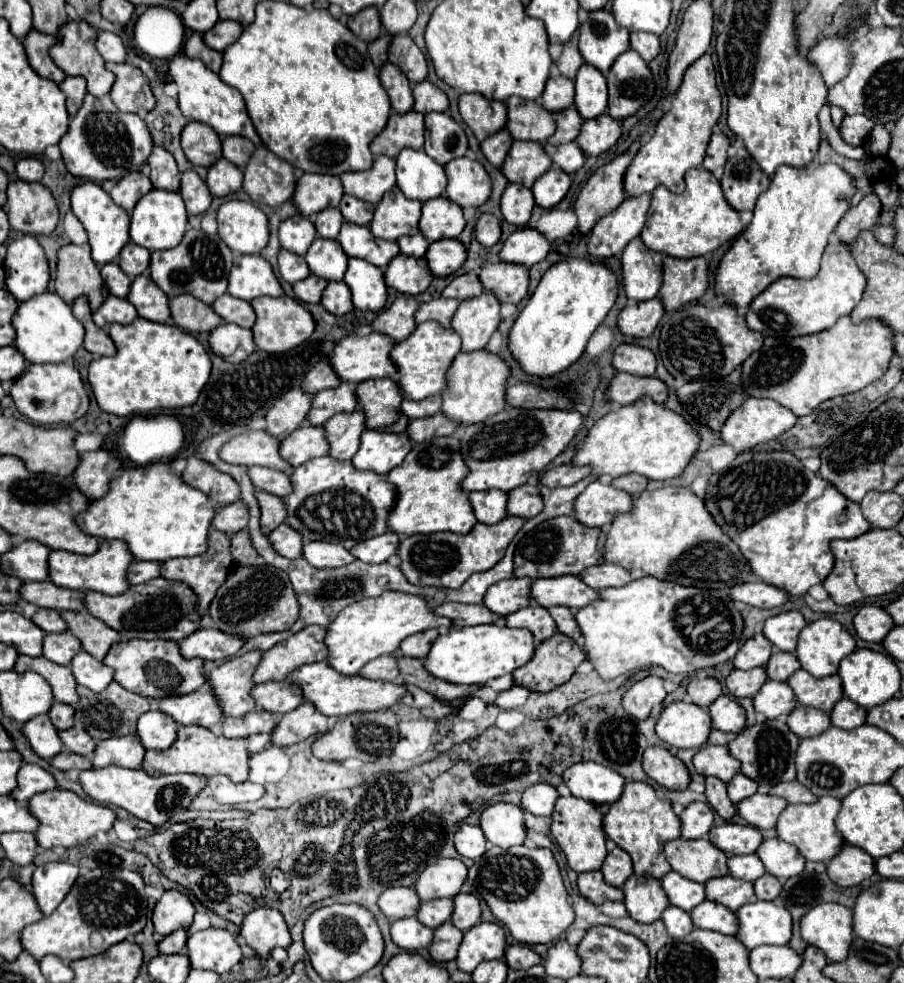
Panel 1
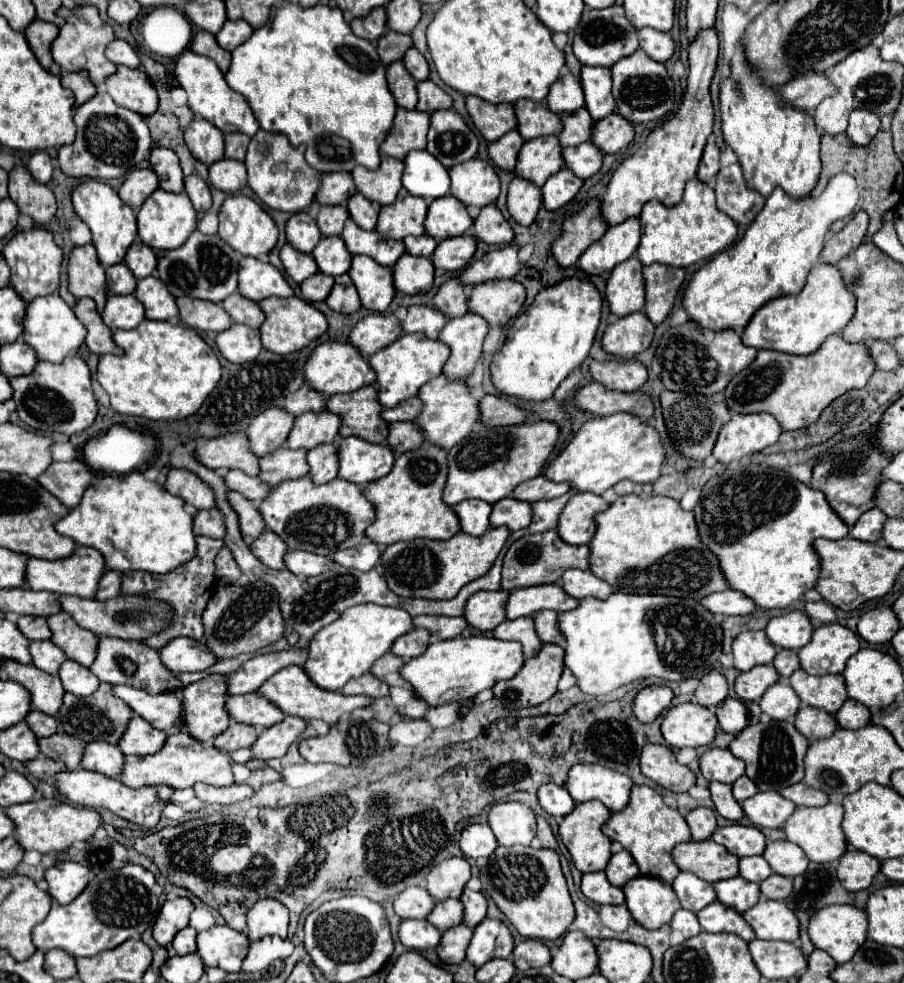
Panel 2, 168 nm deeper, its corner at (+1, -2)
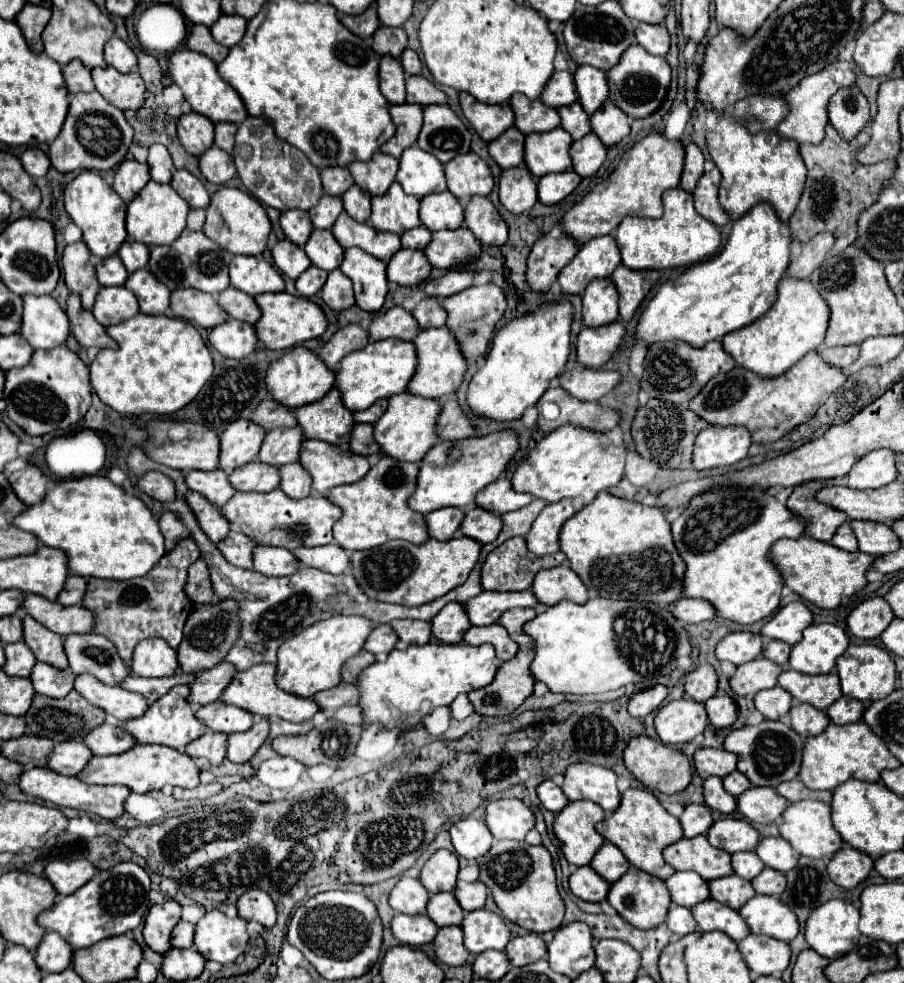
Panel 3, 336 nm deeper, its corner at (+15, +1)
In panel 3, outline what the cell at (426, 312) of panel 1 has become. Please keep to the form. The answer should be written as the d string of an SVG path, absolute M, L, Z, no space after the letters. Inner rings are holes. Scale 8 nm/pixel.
M395 305L387 309L385 313L377 315L369 327L371 341L381 341L389 337L399 337L405 341L413 341L413 337L419 333L419 323L413 317L411 311L405 311L403 307Z

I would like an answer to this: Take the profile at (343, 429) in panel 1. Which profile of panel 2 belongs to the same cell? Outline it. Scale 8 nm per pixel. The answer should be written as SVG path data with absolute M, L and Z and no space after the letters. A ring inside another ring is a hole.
M323 444L319 448L313 448L307 454L309 464L309 478L313 484L327 484L335 478L339 470L339 460L335 454L335 444Z

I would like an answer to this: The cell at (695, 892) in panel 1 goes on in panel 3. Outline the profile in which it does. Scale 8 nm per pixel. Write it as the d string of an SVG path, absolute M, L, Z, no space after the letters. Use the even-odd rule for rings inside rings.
M677 871L665 879L665 885L675 905L693 907L695 903L701 903L709 897L707 881L701 879L695 871Z

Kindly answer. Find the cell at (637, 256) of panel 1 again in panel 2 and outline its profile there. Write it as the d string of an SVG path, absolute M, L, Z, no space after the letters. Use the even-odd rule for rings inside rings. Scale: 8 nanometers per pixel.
M635 256L613 268L605 288L605 300L613 316L621 318L643 310L645 292L643 292L641 270L643 264Z

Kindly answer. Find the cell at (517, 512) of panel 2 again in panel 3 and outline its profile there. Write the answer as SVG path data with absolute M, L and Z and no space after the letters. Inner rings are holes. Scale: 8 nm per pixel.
M473 507L467 511L465 521L461 523L461 533L477 539L479 543L491 543L501 531L501 515L489 513L487 509Z

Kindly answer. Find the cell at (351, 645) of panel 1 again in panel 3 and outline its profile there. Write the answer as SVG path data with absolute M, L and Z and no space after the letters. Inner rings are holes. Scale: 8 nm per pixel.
M333 615L303 629L277 651L277 685L299 697L313 697L317 691L339 685L343 663L363 649L373 627L375 623L363 615Z

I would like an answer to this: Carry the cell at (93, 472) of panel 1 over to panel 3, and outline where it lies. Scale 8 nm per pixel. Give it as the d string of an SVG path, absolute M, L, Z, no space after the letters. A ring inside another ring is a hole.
M29 465L29 467L9 475L9 483L13 485L13 489L21 497L21 501L25 501L25 505L35 505L41 499L45 499L49 481L51 479L37 465Z

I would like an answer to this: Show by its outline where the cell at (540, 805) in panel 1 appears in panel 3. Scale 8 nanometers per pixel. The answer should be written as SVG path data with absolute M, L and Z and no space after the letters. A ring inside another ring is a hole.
M543 781L539 787L537 787L537 795L539 795L539 801L545 809L553 811L553 813L559 813L567 803L569 799L563 795L563 791L553 783L553 781Z

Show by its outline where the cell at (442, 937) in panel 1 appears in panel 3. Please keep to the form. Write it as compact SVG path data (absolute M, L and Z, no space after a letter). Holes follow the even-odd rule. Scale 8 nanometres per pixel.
M441 927L433 939L435 957L447 965L463 965L469 957L467 949L463 947L463 931L461 927Z

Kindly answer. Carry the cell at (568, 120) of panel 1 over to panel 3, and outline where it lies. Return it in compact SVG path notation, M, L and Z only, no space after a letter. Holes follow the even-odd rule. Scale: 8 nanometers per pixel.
M577 101L573 105L569 105L569 107L557 109L557 113L561 117L561 127L573 137L573 141L585 137L591 131L589 115L583 113L583 109L581 109L581 105Z

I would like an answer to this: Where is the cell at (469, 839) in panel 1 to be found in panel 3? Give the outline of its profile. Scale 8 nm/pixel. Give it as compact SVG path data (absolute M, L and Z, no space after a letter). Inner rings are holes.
M465 817L451 825L449 829L455 853L465 859L479 859L483 857L493 843L493 835L489 833L487 825L481 819Z

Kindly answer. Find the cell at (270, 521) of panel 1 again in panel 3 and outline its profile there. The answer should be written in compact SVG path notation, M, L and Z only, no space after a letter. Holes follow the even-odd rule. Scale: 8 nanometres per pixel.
M189 491L187 499L189 499L193 513L197 513L197 519L201 521L201 529L205 529L205 533L209 535L211 541L219 543L221 539L225 539L229 535L231 523L225 519L225 515L221 513L221 509L217 505L213 505L205 495L201 495L197 491Z

